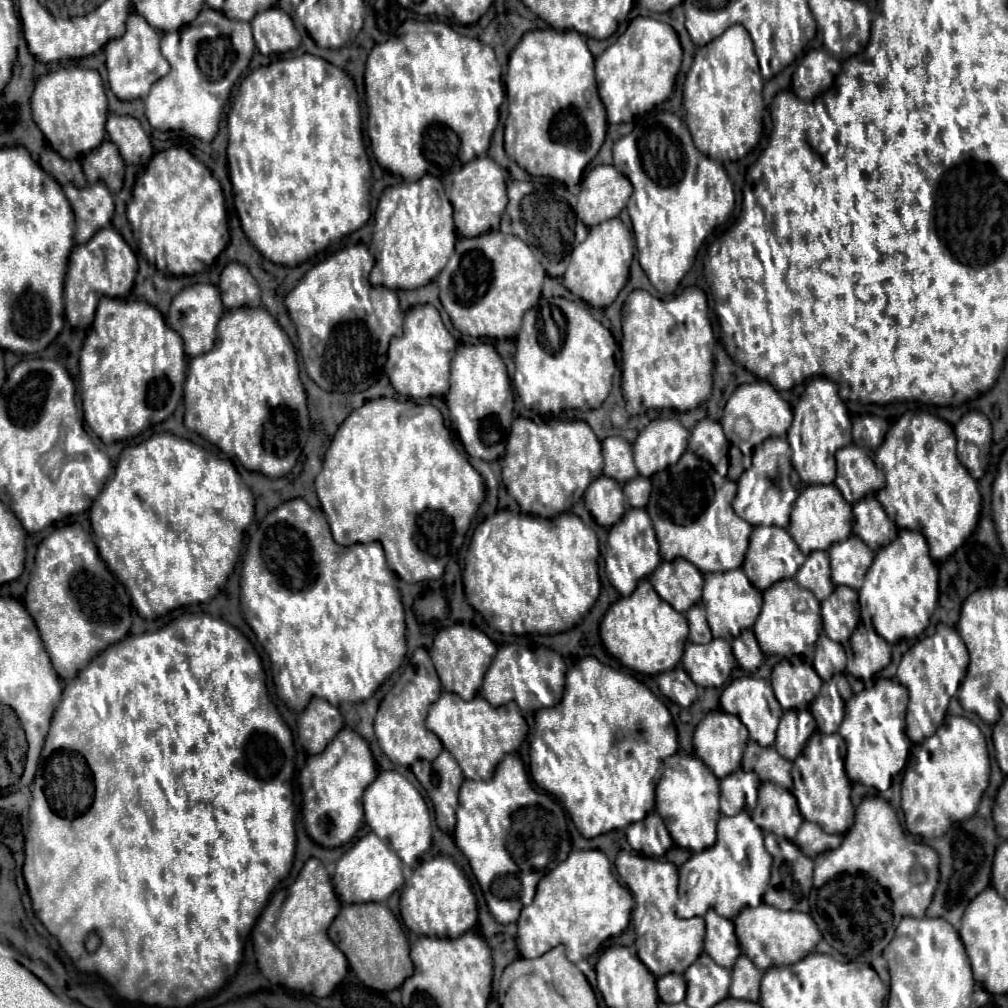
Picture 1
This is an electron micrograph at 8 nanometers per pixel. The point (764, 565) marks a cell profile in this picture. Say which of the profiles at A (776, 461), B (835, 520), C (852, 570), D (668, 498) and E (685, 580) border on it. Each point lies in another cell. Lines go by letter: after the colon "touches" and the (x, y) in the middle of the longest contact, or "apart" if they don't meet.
A: touches (770, 525)
B: touches (795, 542)
C: apart
D: touches (747, 547)
E: apart

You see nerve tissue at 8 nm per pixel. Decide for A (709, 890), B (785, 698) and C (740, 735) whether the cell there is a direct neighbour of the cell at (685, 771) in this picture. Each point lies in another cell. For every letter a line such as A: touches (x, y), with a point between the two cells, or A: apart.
A: touches (714, 842)
B: apart
C: touches (706, 765)

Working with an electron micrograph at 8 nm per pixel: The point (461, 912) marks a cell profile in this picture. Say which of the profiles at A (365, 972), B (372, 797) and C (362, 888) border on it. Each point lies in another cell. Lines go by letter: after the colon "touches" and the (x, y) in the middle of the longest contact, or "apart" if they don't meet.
A: touches (402, 924)
B: touches (416, 865)
C: touches (403, 883)

